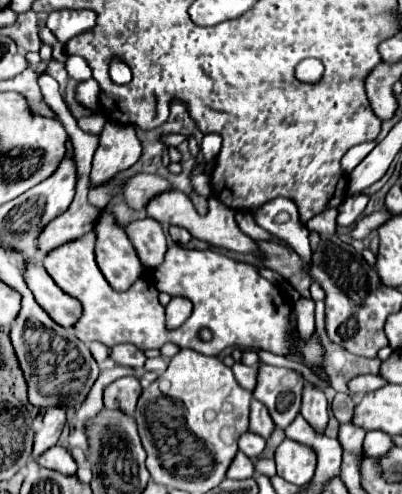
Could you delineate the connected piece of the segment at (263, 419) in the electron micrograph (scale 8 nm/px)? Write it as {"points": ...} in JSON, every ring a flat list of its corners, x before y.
{"points":[[255,399,251,401,251,417,249,417,249,421,251,421,249,429,251,429,253,433,261,435,263,439,269,439,269,437,271,437,271,433,273,433,273,429,275,429,275,423,273,423,269,411,265,409,265,405,261,405,261,403,255,401]]}

